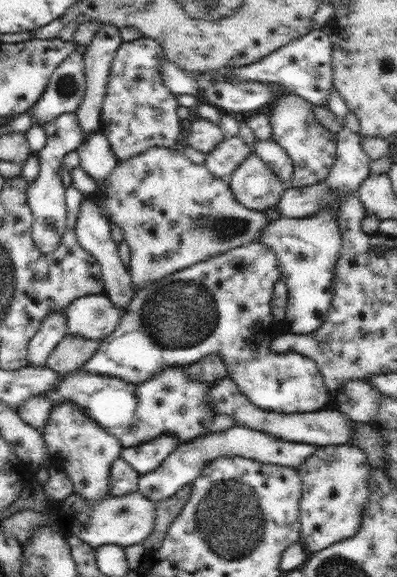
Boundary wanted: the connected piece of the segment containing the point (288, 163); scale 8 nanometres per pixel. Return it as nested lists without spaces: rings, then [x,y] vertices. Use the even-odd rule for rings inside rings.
[[[257,139],[252,150],[271,168],[282,181],[284,189],[293,187],[294,165],[286,149],[274,139]]]

